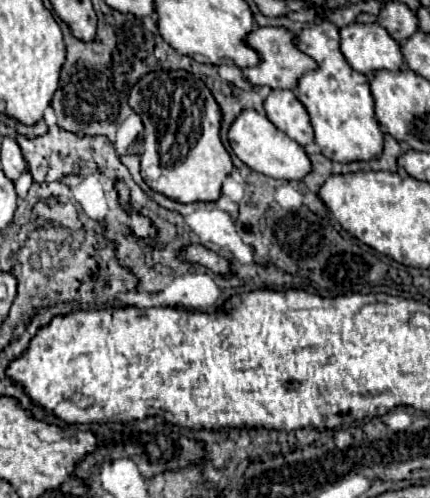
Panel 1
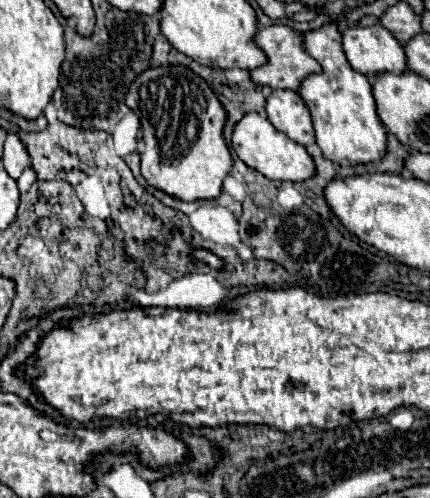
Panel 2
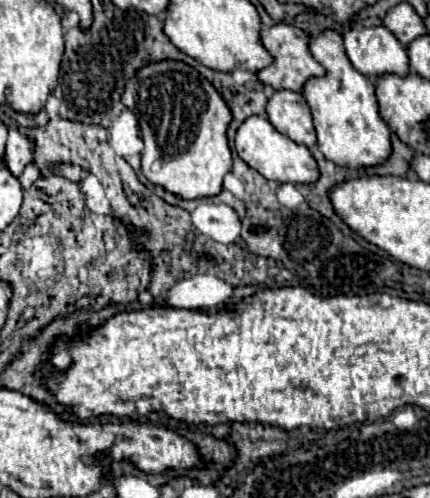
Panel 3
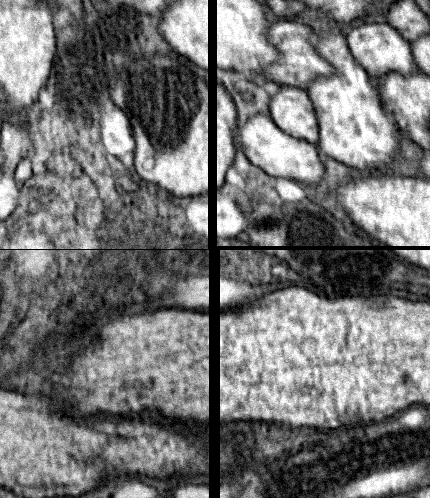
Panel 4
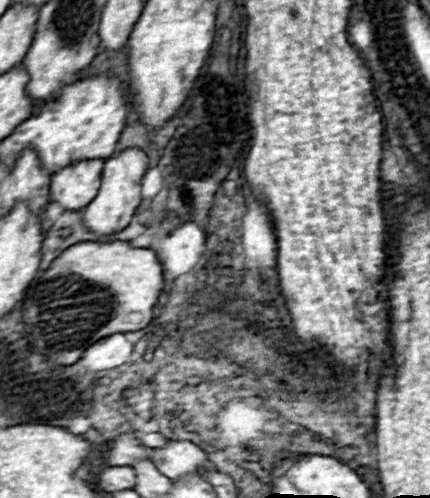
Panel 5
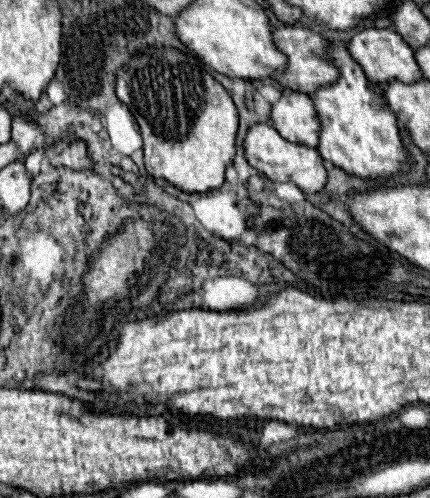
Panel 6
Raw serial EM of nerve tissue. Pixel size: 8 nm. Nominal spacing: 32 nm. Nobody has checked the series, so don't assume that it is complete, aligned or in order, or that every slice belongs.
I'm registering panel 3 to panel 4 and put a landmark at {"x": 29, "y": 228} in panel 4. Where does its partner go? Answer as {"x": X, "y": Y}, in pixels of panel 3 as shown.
{"x": 37, "y": 228}

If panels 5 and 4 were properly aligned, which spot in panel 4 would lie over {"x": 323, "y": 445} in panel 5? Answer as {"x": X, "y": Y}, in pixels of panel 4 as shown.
{"x": 2, "y": 335}

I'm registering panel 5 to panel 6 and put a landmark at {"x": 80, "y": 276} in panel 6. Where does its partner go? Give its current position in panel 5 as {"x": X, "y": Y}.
{"x": 256, "y": 380}

